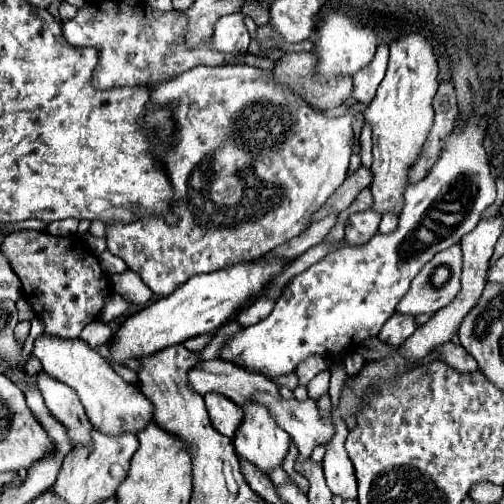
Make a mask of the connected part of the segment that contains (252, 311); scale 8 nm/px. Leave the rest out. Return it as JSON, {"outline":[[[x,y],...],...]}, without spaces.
{"outline":[[[263,294],[263,296],[259,296],[253,304],[245,306],[245,308],[237,314],[237,322],[239,322],[241,326],[257,324],[257,322],[265,320],[265,318],[271,314],[273,306],[275,306],[275,300],[271,300],[271,298],[267,298],[267,296]]]}

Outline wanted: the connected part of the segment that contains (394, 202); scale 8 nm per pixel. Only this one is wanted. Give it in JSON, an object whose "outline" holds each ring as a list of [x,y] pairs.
{"outline":[[[407,34],[391,42],[389,68],[379,84],[375,100],[365,110],[365,120],[373,128],[373,210],[399,216],[403,210],[403,192],[409,186],[409,168],[419,158],[433,126],[433,96],[437,92],[437,60],[431,44],[421,34]]]}

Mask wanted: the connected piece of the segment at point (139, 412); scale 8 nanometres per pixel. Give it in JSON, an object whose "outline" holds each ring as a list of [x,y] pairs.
{"outline":[[[39,336],[35,340],[33,356],[37,356],[43,364],[43,370],[57,378],[59,382],[71,386],[77,396],[81,398],[85,412],[91,420],[91,424],[107,434],[107,436],[119,436],[125,432],[139,432],[149,422],[153,422],[153,404],[143,396],[143,392],[135,390],[135,386],[127,384],[109,364],[107,360],[89,348],[83,340],[63,340],[63,338],[51,338],[51,336]]]}

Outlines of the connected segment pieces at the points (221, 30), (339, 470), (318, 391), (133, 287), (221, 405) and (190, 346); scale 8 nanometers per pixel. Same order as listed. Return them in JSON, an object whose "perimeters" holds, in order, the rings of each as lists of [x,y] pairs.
{"perimeters":[[[[227,14],[217,20],[213,46],[221,52],[247,52],[249,32],[245,28],[243,14]]],[[[339,422],[335,436],[327,446],[327,452],[323,458],[323,470],[325,470],[327,486],[333,494],[345,500],[355,500],[357,498],[357,478],[355,478],[353,464],[343,446],[347,434],[349,434],[347,426]]],[[[325,370],[325,372],[321,372],[321,374],[317,374],[309,384],[307,384],[307,392],[309,392],[309,398],[313,398],[313,400],[317,400],[321,394],[325,394],[327,392],[327,388],[329,388],[329,370]]],[[[127,270],[119,276],[111,276],[109,280],[111,280],[113,292],[133,304],[147,304],[151,300],[151,290],[143,284],[143,280],[139,278],[137,272]]],[[[205,394],[205,404],[211,404],[211,424],[217,432],[223,436],[233,438],[237,426],[241,424],[243,410],[231,402],[229,398],[223,398],[221,394]]],[[[199,334],[199,336],[193,336],[193,338],[185,340],[183,346],[185,346],[187,350],[191,350],[191,352],[199,352],[199,350],[203,350],[203,348],[209,344],[209,340],[211,340],[209,334]]]]}

